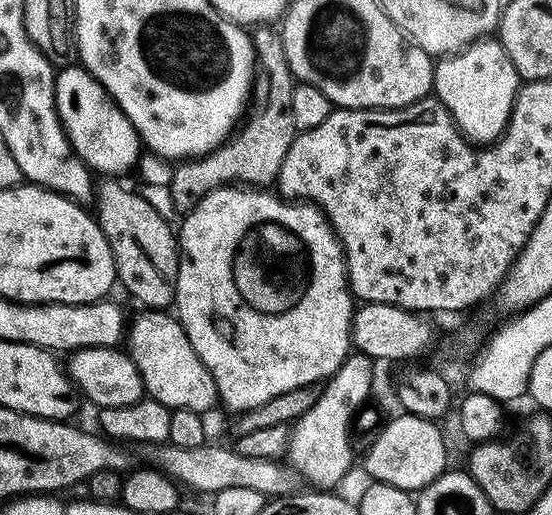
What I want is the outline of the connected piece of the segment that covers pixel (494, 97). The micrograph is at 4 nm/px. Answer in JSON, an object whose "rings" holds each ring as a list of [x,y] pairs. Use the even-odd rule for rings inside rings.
{"rings":[[[483,38],[461,52],[443,56],[434,66],[433,95],[450,112],[462,135],[475,146],[489,146],[506,131],[519,87],[520,77],[516,66],[512,66],[512,58],[508,58],[501,43],[494,38]]]}

